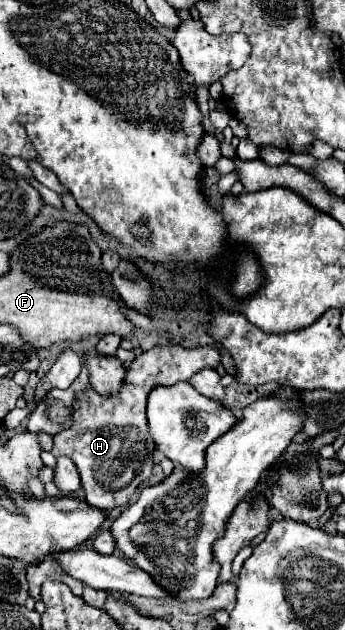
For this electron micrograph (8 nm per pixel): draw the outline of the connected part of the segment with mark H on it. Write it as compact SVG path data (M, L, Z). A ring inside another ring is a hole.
M180 344L152 348L134 358L128 368L126 382L118 396L100 396L96 390L88 388L76 394L74 402L74 420L68 430L62 430L54 436L54 456L68 456L78 466L82 488L86 492L86 502L100 510L114 510L126 506L136 488L152 476L154 460L152 454L156 444L148 432L146 422L146 398L152 388L158 384L176 384L186 382L202 368L218 368L222 362L218 348L200 346L188 348ZM122 484L124 498L122 498ZM138 484L138 486L128 486Z

